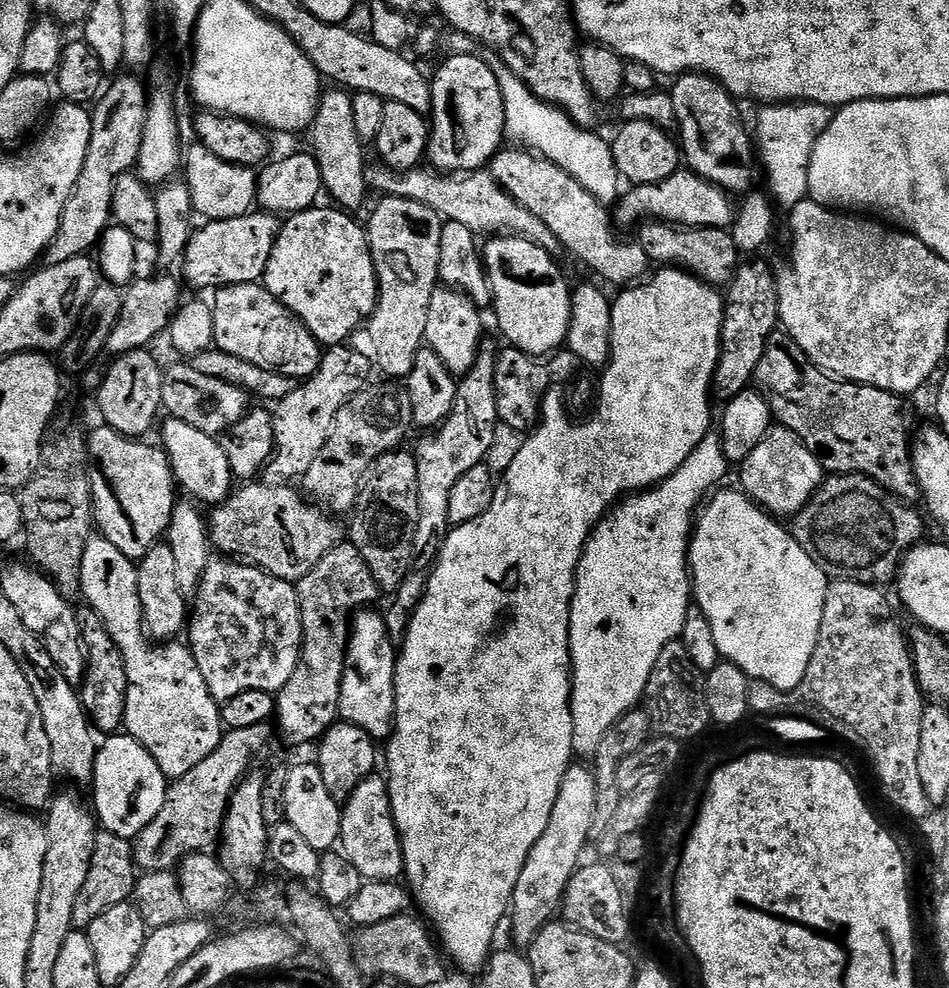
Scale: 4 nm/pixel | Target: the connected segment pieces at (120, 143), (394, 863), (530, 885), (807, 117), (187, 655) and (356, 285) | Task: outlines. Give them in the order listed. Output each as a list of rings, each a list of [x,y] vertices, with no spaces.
[[[117,75],[116,81],[105,87],[95,101],[92,113],[90,150],[86,150],[86,162],[72,196],[66,202],[60,219],[60,229],[46,253],[48,264],[66,262],[75,256],[91,253],[104,238],[113,223],[112,203],[118,178],[129,175],[139,165],[142,140],[146,130],[149,89],[136,76]]]
[[[373,774],[366,777],[358,790],[343,801],[339,847],[344,857],[354,862],[358,874],[362,874],[365,881],[396,882],[404,876],[404,846],[400,841],[400,832],[396,829],[388,782],[383,775]]]
[[[580,762],[573,763],[562,778],[558,798],[554,798],[554,810],[550,810],[550,822],[542,830],[542,838],[534,842],[522,874],[518,874],[518,886],[514,886],[510,924],[512,920],[512,940],[517,949],[526,950],[534,942],[537,934],[550,923],[552,916],[561,911],[564,896],[568,893],[568,883],[581,867],[580,855],[588,844],[588,836],[593,835],[592,823],[596,817],[598,790],[596,773],[591,767],[583,768]]]
[[[793,102],[791,104],[770,104],[759,109],[761,112],[756,116],[756,128],[754,124],[754,144],[758,149],[758,160],[762,165],[762,172],[764,168],[764,176],[768,179],[768,188],[772,191],[772,196],[778,203],[784,207],[784,210],[790,210],[798,202],[802,202],[808,196],[808,183],[810,182],[810,158],[814,154],[814,146],[818,142],[818,138],[822,138],[822,134],[830,126],[834,112],[827,104],[805,104],[803,102]]]
[[[93,534],[86,542],[86,554],[82,554],[82,582],[80,590],[87,607],[93,608],[98,614],[98,618],[102,618],[102,622],[108,630],[110,636],[114,638],[114,644],[118,646],[118,650],[124,659],[126,666],[126,678],[128,679],[128,689],[126,690],[126,714],[124,715],[124,728],[127,735],[133,736],[145,750],[154,758],[154,762],[158,762],[158,766],[162,770],[162,774],[168,777],[169,781],[182,778],[186,774],[190,774],[190,770],[194,770],[194,766],[198,766],[198,762],[210,758],[210,754],[214,754],[214,750],[220,745],[220,737],[224,735],[226,729],[220,722],[221,705],[210,694],[210,690],[206,686],[206,682],[202,679],[202,670],[198,670],[198,662],[194,662],[194,654],[191,647],[187,643],[181,642],[153,642],[144,627],[144,611],[142,610],[142,598],[138,598],[138,567],[130,558],[126,558],[126,554],[122,554],[122,550],[118,550],[118,546],[114,546],[114,542],[110,542],[105,536]]]
[[[331,207],[293,212],[283,221],[262,283],[308,327],[320,345],[344,346],[372,317],[380,283],[365,225],[339,207]]]

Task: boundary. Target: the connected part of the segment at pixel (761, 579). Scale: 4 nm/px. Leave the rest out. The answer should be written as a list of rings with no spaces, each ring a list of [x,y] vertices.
[[[717,491],[715,495],[707,501],[703,511],[699,513],[698,519],[695,521],[692,529],[692,539],[688,541],[688,571],[692,578],[694,604],[700,608],[702,614],[709,620],[711,633],[714,634],[714,643],[721,657],[723,657],[727,663],[741,668],[741,670],[748,675],[749,681],[772,684],[779,692],[789,693],[799,686],[802,682],[802,678],[806,678],[806,666],[810,666],[810,658],[814,654],[814,650],[820,641],[822,610],[826,602],[826,590],[828,589],[830,580],[829,577],[824,575],[823,570],[816,565],[814,558],[810,558],[810,554],[806,554],[806,550],[802,550],[802,546],[785,525],[783,528],[782,525],[775,524],[775,522],[780,522],[773,519],[759,504],[749,499],[743,491],[735,491],[736,492]]]

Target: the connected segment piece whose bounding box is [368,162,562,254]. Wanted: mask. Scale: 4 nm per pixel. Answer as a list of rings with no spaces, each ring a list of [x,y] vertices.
[[[373,163],[368,169],[368,186],[373,193],[380,192],[381,197],[397,196],[407,200],[417,200],[430,206],[445,221],[453,220],[466,230],[492,238],[497,234],[522,236],[524,239],[542,246],[547,252],[556,254],[561,244],[553,232],[530,212],[492,177],[491,171],[466,172],[463,174],[445,174],[431,166],[412,168],[409,172],[395,172],[385,168],[383,163]]]

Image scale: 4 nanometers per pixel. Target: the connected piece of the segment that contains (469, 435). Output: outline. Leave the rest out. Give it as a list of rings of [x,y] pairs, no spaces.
[[[489,342],[481,343],[480,353],[474,366],[457,383],[456,405],[448,419],[435,429],[417,448],[414,448],[418,466],[418,500],[420,502],[420,525],[416,535],[416,561],[406,574],[406,582],[398,586],[391,597],[392,609],[383,613],[384,625],[393,642],[403,641],[409,635],[414,614],[419,612],[422,598],[428,594],[428,583],[434,571],[437,556],[441,555],[444,541],[449,539],[450,494],[462,474],[474,470],[474,466],[485,463],[488,451],[496,440],[498,429],[498,406],[496,405],[496,387],[494,370],[498,348]]]

